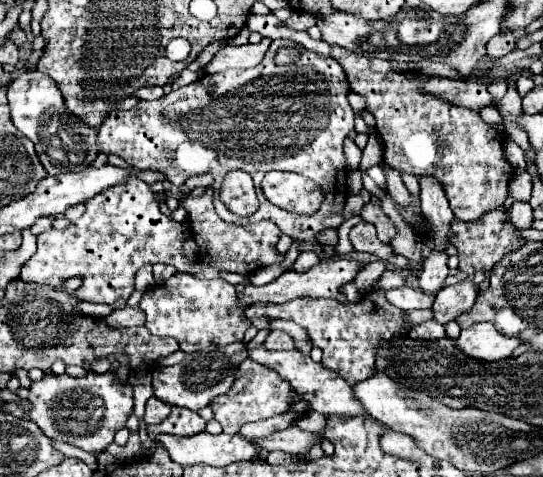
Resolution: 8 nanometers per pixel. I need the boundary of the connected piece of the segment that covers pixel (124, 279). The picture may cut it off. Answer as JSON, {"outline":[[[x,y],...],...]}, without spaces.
{"outline":[[[134,178],[130,184],[108,188],[90,198],[88,210],[66,230],[38,234],[38,252],[20,268],[20,278],[24,282],[62,286],[68,278],[78,276],[82,278],[80,300],[124,308],[134,292],[134,276],[138,268],[148,262],[172,264],[178,272],[192,272],[202,278],[214,276],[214,268],[182,256],[182,240],[184,226],[162,214],[152,188],[140,178]]]}

